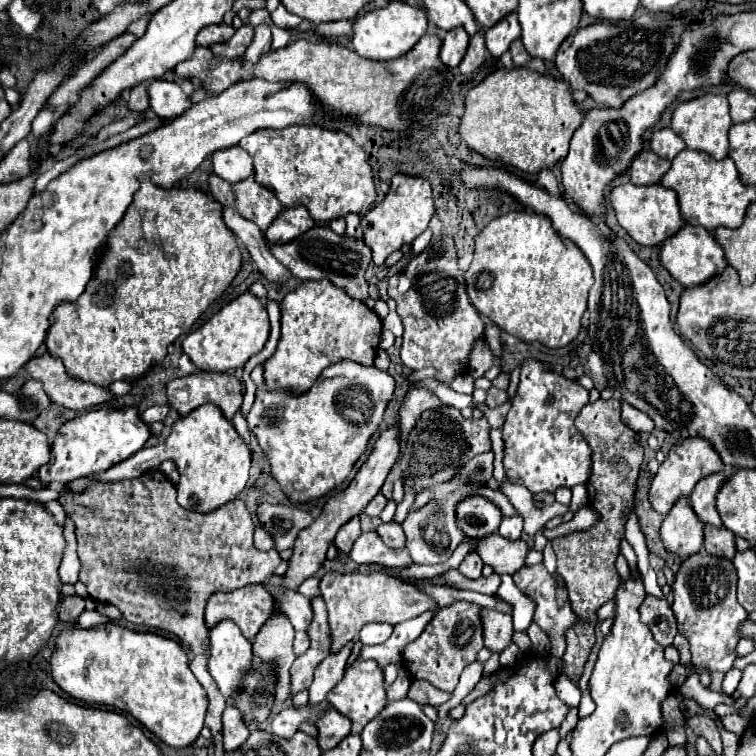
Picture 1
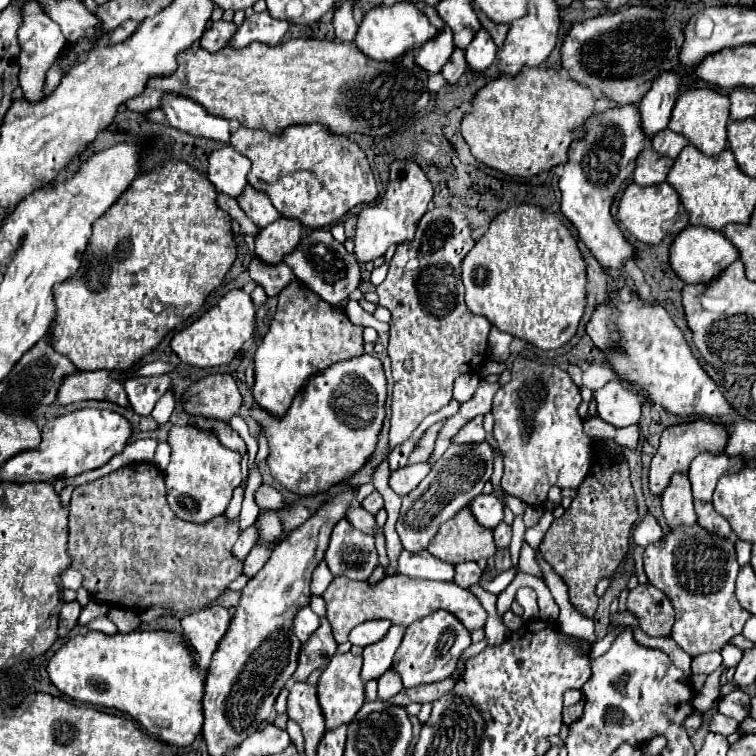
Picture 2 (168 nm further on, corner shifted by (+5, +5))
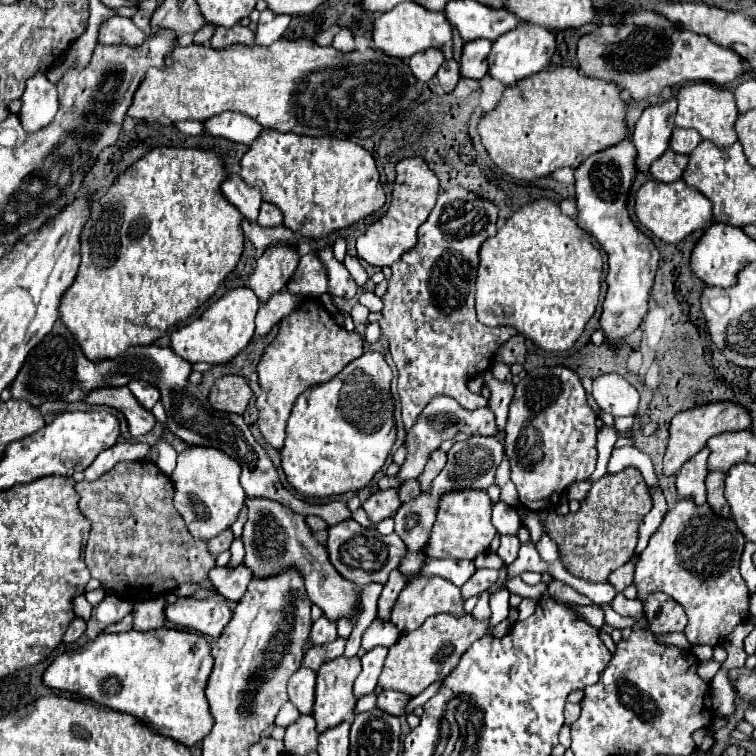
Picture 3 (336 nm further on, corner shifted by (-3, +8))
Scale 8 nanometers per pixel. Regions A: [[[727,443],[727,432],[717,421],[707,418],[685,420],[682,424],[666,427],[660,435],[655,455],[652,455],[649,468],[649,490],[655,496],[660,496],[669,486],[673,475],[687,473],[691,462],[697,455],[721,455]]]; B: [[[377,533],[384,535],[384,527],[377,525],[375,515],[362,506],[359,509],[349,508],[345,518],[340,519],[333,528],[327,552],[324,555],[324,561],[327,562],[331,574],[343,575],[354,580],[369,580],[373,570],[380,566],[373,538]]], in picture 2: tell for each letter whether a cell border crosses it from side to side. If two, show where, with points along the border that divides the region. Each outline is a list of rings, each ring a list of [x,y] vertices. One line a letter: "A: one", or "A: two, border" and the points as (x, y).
A: one
B: two, border (345, 517), (353, 526), (366, 534), (372, 535)

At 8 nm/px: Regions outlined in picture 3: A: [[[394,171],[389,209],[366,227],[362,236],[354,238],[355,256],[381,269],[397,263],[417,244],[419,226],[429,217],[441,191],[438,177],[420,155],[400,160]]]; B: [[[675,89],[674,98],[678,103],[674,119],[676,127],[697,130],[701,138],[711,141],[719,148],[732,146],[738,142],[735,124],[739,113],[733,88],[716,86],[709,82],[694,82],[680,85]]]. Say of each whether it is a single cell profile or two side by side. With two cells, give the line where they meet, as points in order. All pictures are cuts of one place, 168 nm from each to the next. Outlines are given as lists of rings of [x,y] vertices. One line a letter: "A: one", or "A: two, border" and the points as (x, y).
A: one
B: one

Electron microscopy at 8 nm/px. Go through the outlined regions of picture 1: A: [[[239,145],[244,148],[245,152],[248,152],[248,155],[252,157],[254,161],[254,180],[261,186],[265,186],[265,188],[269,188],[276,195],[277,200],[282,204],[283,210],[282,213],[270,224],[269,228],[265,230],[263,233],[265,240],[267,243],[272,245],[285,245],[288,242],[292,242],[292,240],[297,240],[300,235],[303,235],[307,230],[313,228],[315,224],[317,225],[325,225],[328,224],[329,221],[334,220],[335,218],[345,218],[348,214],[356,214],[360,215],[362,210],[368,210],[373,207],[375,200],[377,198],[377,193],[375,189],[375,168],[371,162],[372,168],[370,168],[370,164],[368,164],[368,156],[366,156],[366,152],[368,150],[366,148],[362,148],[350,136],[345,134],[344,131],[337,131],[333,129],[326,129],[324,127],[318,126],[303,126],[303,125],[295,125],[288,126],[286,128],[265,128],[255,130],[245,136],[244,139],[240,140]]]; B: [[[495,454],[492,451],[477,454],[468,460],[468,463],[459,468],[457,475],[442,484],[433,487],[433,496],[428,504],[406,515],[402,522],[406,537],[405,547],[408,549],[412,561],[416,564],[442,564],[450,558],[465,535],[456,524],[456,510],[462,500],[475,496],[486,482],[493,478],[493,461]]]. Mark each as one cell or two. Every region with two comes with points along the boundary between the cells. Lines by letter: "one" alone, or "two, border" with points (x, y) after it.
A: two, border (283, 209), (286, 207), (302, 206), (316, 223)
B: one

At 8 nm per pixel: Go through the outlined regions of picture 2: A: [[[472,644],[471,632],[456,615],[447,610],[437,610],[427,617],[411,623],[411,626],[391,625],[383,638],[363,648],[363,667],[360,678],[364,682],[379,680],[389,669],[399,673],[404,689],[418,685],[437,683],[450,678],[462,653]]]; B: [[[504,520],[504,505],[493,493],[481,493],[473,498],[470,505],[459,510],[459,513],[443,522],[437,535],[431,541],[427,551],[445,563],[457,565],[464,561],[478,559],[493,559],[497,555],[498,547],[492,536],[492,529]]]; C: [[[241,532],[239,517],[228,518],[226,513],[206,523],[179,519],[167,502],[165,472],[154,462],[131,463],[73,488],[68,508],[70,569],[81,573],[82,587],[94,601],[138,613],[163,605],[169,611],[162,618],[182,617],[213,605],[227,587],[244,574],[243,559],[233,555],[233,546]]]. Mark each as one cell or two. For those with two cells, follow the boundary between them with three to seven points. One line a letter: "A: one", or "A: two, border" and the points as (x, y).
A: two, border (406, 628), (403, 631), (402, 641), (394, 652), (391, 663), (392, 667)
B: two, border (467, 508), (481, 525), (491, 530)
C: one

